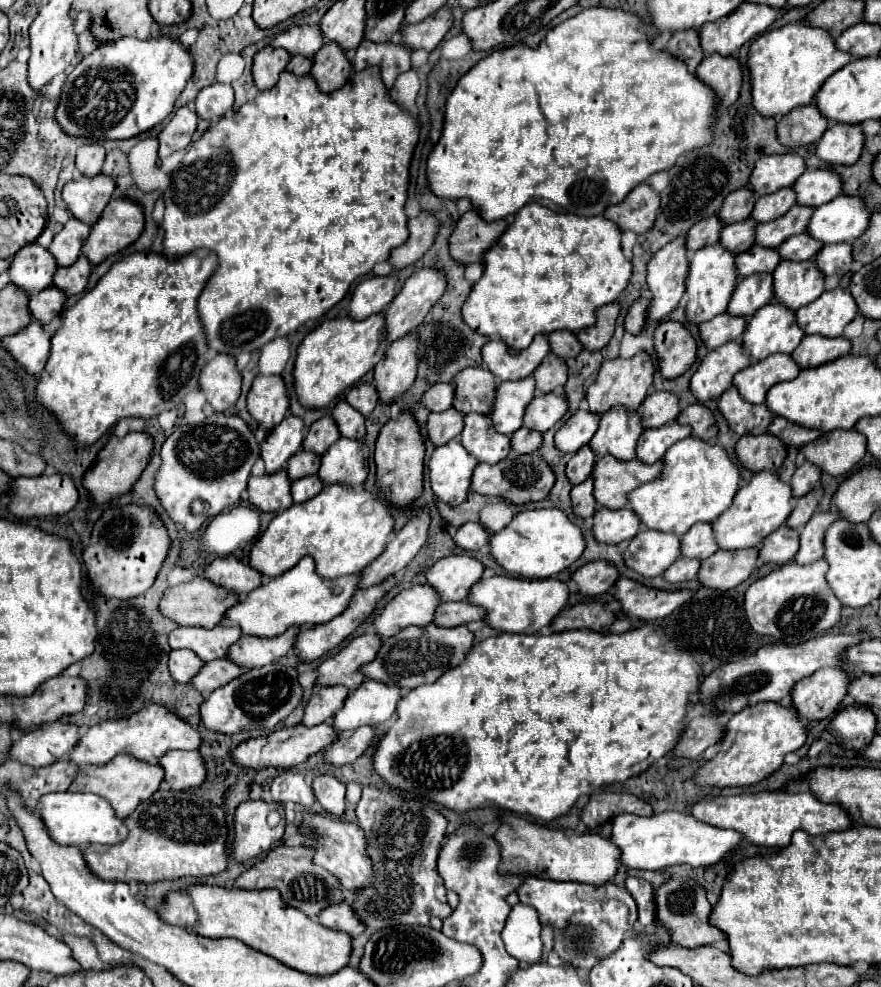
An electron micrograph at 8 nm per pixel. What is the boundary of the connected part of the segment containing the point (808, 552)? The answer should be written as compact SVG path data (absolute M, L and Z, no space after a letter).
M815 512L813 518L801 528L801 538L799 538L799 552L795 554L793 562L799 566L807 566L819 558L823 558L823 546L821 546L821 536L825 534L829 522L837 520L837 512Z

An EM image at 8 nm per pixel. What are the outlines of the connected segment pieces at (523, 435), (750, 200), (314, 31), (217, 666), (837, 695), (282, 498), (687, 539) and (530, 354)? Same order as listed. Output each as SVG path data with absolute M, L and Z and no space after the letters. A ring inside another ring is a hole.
M519 428L515 434L511 434L511 450L517 454L531 454L533 450L539 450L543 438L539 432L529 428ZM535 442L535 448L533 448Z
M741 188L741 190L735 190L733 194L729 194L729 198L725 198L723 206L719 208L717 216L723 224L733 224L733 222L741 222L741 220L747 220L751 210L753 210L753 204L755 204L755 194L747 188Z
M295 26L271 40L271 46L287 50L291 56L313 58L315 52L323 46L323 36L319 26Z
M211 660L203 664L199 674L193 676L191 684L199 694L211 694L215 688L225 686L225 682L231 682L241 674L241 668L229 660Z
M821 668L811 676L801 678L791 690L791 702L799 718L805 722L829 718L845 696L847 682L853 680L841 670Z
M285 470L273 474L273 476L251 476L247 484L249 492L249 502L263 510L263 512L279 512L281 508L289 508L293 504L291 494L289 494L289 478Z
M707 522L695 524L687 534L681 536L681 556L685 558L705 560L715 552L717 552L717 544L713 542L711 524Z
M537 334L529 348L521 352L509 350L501 340L491 340L481 350L485 366L497 380L519 380L531 376L531 372L541 364L541 360L549 354L549 342L543 334Z

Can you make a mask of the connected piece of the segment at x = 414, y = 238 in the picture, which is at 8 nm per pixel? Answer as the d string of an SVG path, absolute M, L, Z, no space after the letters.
M421 212L417 218L411 218L407 226L409 226L409 240L403 246L391 250L389 256L389 264L395 270L403 270L415 264L431 248L437 232L437 220L427 212Z

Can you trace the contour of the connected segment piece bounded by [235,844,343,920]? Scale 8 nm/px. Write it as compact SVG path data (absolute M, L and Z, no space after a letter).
M279 844L267 854L267 858L259 860L249 870L245 870L235 880L235 886L247 888L247 890L277 888L281 892L281 898L285 904L301 910L303 914L307 914L309 918L315 920L327 906L343 902L343 888L341 888L341 882L331 872L327 872L325 868L321 868L313 862L313 856L315 856L315 852L311 846Z

